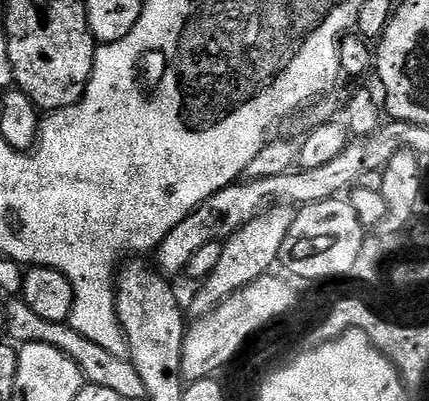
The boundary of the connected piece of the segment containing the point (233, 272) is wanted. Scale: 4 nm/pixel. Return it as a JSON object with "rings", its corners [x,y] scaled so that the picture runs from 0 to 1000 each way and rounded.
{"rings":[[[636,511],[615,534],[585,546],[562,576],[548,576],[534,596],[520,599],[522,618],[508,671],[499,671],[499,681],[459,713],[466,718],[459,721],[448,758],[436,758],[436,783],[448,791],[487,783],[550,723],[627,683],[646,663],[657,601],[667,601],[667,581],[676,581],[676,561],[685,561],[688,539],[690,526],[678,514]]]}

